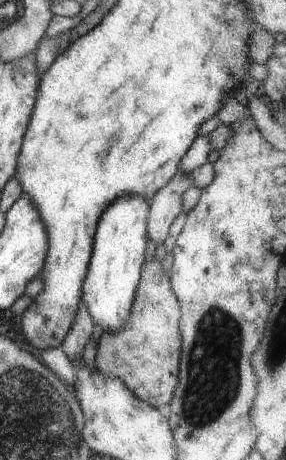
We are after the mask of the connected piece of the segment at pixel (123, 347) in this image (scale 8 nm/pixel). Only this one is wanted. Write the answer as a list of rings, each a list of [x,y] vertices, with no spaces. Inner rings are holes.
[[[155,259],[145,262],[127,325],[120,332],[104,332],[101,337],[96,353],[97,371],[105,377],[120,379],[137,399],[166,410],[179,381],[180,317],[168,273],[164,273],[161,262]]]

